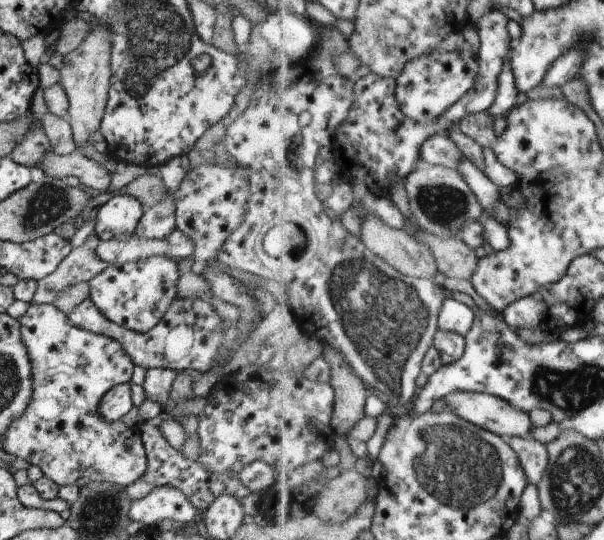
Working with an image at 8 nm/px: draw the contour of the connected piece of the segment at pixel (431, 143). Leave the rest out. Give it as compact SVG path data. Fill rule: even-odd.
M444 132L430 137L422 145L421 158L431 165L458 169L459 161L465 158L465 154L452 137Z

